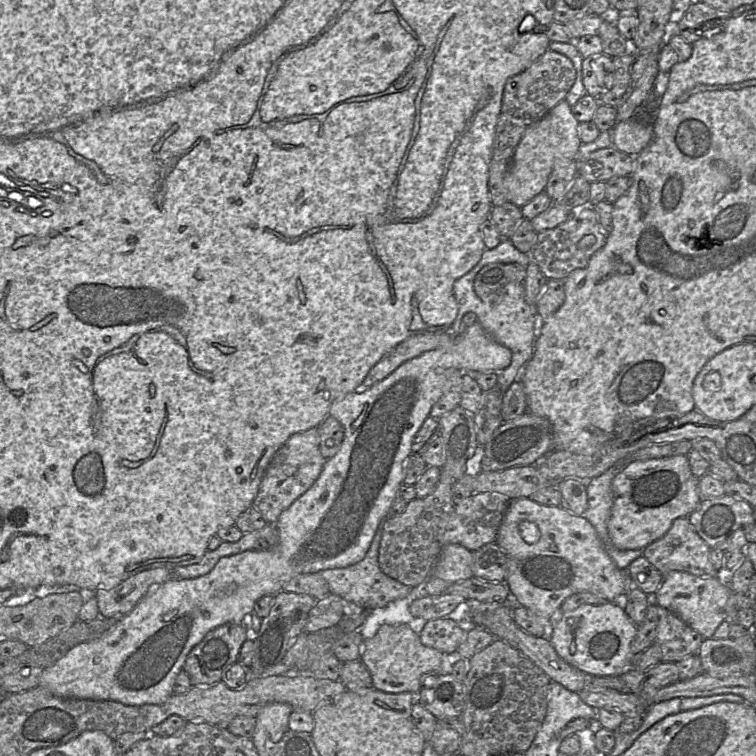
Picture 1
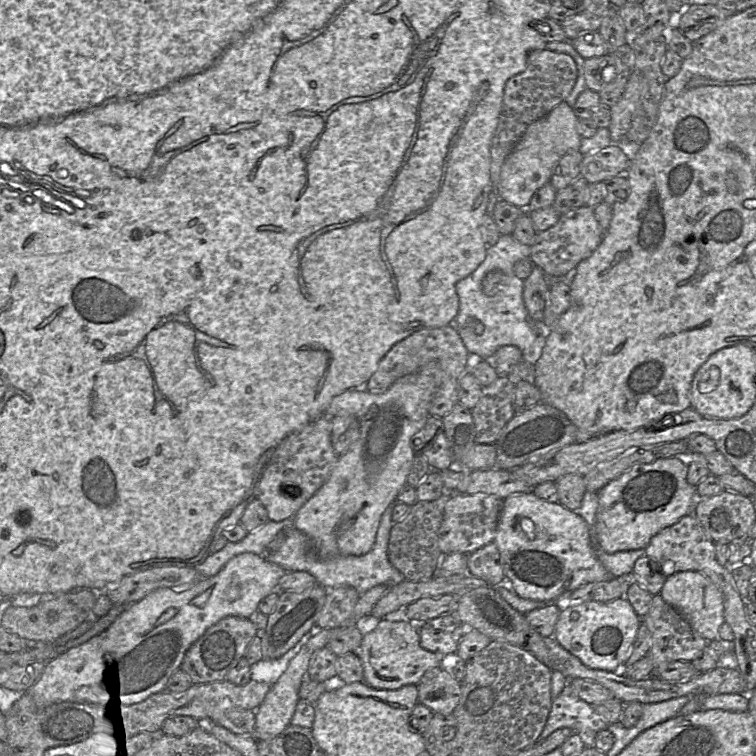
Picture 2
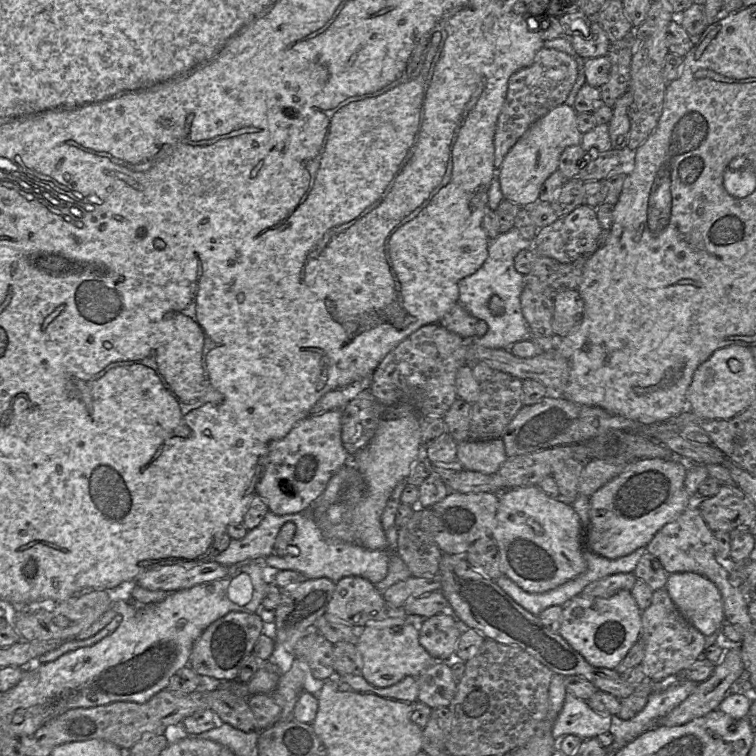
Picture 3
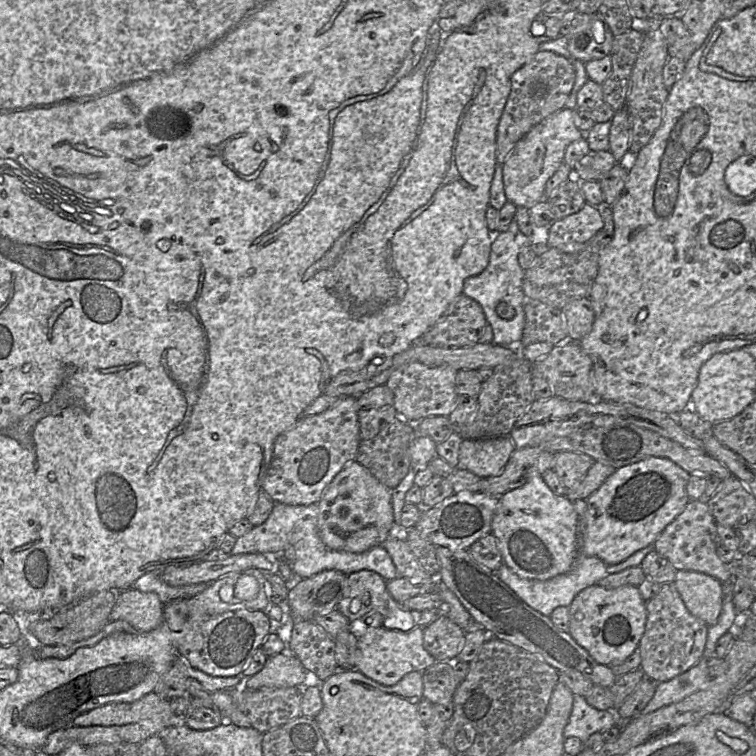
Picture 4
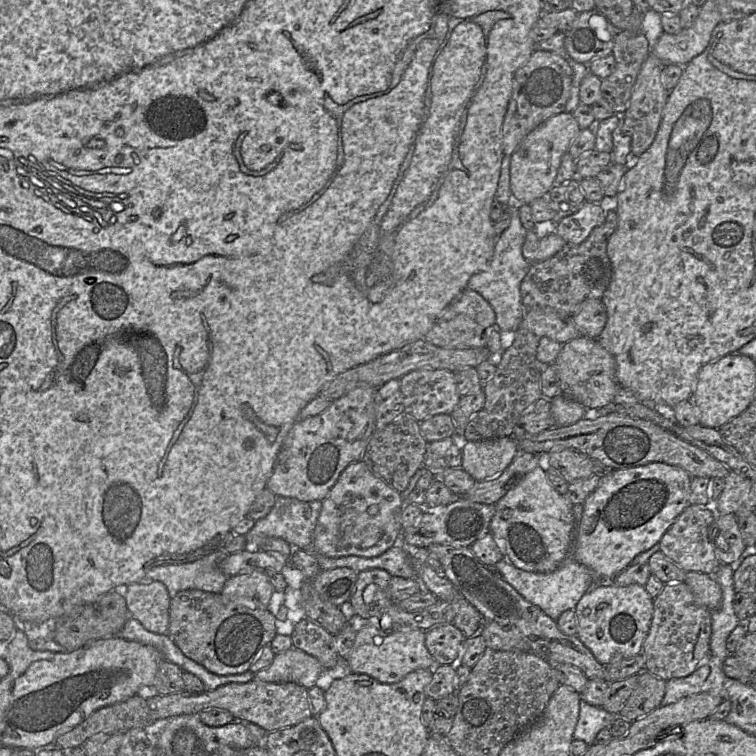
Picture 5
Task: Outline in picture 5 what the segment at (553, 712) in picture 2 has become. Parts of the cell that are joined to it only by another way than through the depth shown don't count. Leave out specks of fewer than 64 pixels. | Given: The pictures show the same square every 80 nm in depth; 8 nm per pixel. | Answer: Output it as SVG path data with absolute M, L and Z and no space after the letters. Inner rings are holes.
M580 699L579 716L573 738L583 740L588 745L594 744L597 733L609 727L617 716L617 713L608 712L600 706L591 705Z

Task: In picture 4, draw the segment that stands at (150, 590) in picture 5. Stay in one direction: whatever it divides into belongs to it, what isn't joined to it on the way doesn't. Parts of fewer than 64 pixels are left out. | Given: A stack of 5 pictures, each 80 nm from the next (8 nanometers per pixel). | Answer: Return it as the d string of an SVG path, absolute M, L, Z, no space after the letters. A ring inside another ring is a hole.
M130 587L117 592L109 622L123 620L138 632L149 632L162 623L164 606L156 593Z

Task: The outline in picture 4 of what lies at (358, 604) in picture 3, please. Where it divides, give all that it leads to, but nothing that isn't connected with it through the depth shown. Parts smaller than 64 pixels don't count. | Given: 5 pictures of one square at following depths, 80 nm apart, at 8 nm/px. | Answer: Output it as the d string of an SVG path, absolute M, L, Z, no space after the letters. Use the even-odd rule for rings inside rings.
M361 570L347 576L346 588L343 598L337 604L336 610L341 612L348 620L365 620L371 625L371 616L380 613L383 618L382 625L387 629L399 629L409 631L415 626L426 627L443 614L442 609L431 609L424 611L408 610L402 604L396 602L387 591L386 581L376 572ZM354 599L361 599L361 607L357 612L351 611L351 603Z

